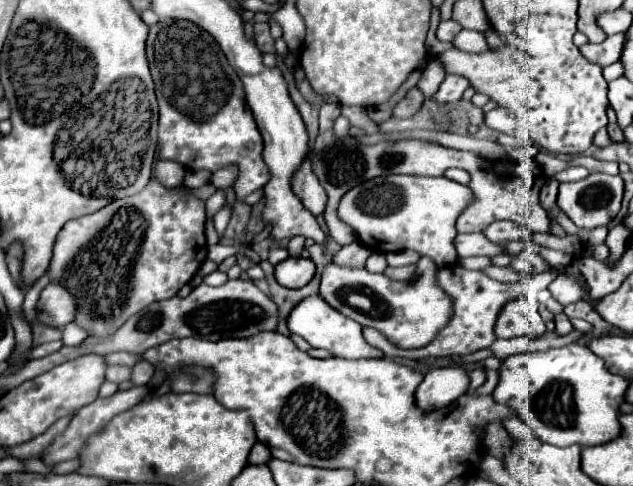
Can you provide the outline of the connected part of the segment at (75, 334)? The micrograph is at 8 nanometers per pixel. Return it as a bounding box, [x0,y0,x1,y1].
[62,321,88,346]

